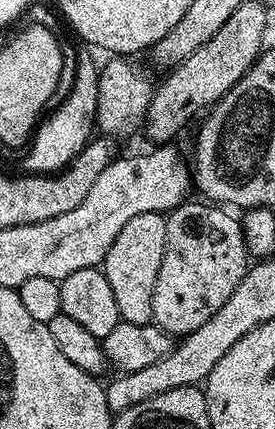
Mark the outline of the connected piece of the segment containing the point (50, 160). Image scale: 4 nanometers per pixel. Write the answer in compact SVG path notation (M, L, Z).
M82 45L77 50L77 71L72 91L65 101L37 126L29 146L31 149L24 157L23 170L27 174L49 174L68 166L69 161L84 148L93 136L96 127L100 67L92 57L94 53L91 48Z

